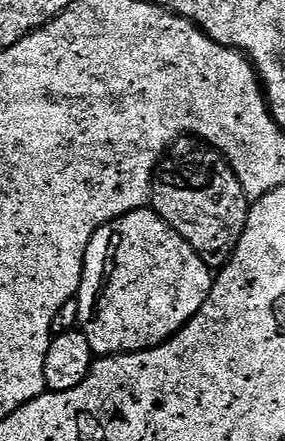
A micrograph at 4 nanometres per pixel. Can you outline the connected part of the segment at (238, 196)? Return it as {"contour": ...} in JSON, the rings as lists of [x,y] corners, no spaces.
{"contour":[[[187,136],[180,137],[169,153],[159,159],[151,179],[149,206],[161,216],[161,220],[168,222],[187,241],[189,248],[193,248],[193,252],[197,252],[197,256],[201,256],[201,260],[205,260],[207,266],[212,268],[221,268],[231,259],[247,227],[249,213],[247,193],[241,188],[241,180],[237,180],[226,158],[218,150],[204,148],[198,141]]]}

